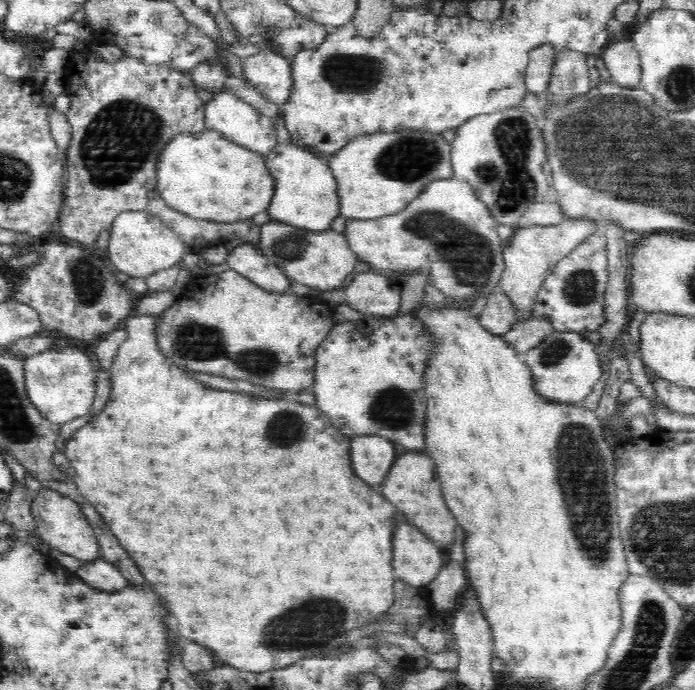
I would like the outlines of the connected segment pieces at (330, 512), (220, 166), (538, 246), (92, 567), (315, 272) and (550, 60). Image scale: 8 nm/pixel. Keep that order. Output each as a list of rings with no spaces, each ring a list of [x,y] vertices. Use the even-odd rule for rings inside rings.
[[[132,315],[132,316],[130,316],[130,317],[126,317],[126,318],[125,318],[125,319],[122,319],[122,320],[121,320],[121,322],[120,322],[120,324],[118,324],[118,328],[121,328],[121,327],[122,327],[122,328],[124,328],[124,332],[126,332],[126,340],[124,340],[124,342],[122,342],[122,344],[120,344],[120,345],[119,345],[119,348],[118,348],[118,350],[116,350],[116,356],[114,356],[114,360],[113,360],[113,362],[112,362],[112,366],[111,366],[111,367],[110,367],[110,368],[109,368],[109,369],[108,369],[108,373],[109,373],[109,397],[108,397],[108,404],[106,404],[106,406],[103,406],[103,409],[102,409],[102,412],[100,412],[100,414],[98,414],[98,416],[96,416],[96,418],[93,418],[93,419],[92,419],[92,420],[94,420],[94,422],[92,422],[92,420],[91,420],[91,421],[90,421],[90,424],[88,424],[88,423],[86,423],[86,424],[85,424],[85,425],[83,425],[83,426],[82,426],[82,427],[80,427],[80,428],[79,428],[79,429],[78,429],[78,430],[76,430],[76,432],[74,432],[74,434],[73,434],[73,436],[72,436],[72,437],[71,437],[71,438],[70,438],[70,439],[69,439],[69,440],[67,440],[67,442],[66,442],[66,443],[65,443],[65,447],[64,447],[64,453],[65,453],[65,455],[66,455],[66,458],[67,458],[67,459],[68,459],[68,460],[69,460],[69,461],[70,461],[70,464],[71,464],[71,466],[72,466],[72,470],[74,470],[74,472],[73,472],[73,473],[72,473],[72,474],[71,474],[71,475],[70,475],[70,477],[69,477],[69,479],[70,479],[70,480],[72,480],[72,481],[74,481],[74,484],[75,484],[75,485],[76,485],[76,488],[78,488],[78,490],[80,490],[80,492],[82,492],[82,496],[84,496],[84,498],[86,498],[86,500],[90,500],[90,502],[92,502],[92,506],[96,506],[96,510],[98,510],[98,514],[100,514],[100,516],[102,516],[102,520],[104,520],[104,522],[106,522],[106,524],[108,524],[108,528],[110,528],[110,530],[112,530],[112,534],[114,534],[114,536],[116,536],[116,540],[118,540],[118,542],[120,542],[120,546],[122,546],[122,548],[124,548],[124,550],[126,550],[126,552],[128,552],[128,556],[130,556],[130,558],[132,558],[132,560],[134,560],[134,564],[136,564],[136,568],[138,568],[138,570],[140,570],[140,574],[142,574],[142,576],[144,576],[144,578],[146,578],[146,582],[148,582],[148,584],[150,584],[150,588],[152,588],[152,590],[154,590],[154,592],[156,592],[156,594],[158,594],[158,598],[160,598],[160,602],[162,602],[162,606],[164,606],[164,610],[166,610],[166,612],[168,612],[168,616],[172,616],[172,618],[174,618],[174,620],[176,620],[176,624],[178,624],[178,626],[176,626],[176,630],[178,630],[178,634],[180,634],[180,636],[181,636],[181,638],[182,638],[182,640],[183,640],[183,642],[193,642],[193,643],[194,643],[194,644],[197,644],[197,645],[198,645],[198,646],[203,646],[203,647],[204,647],[204,648],[206,648],[206,649],[207,649],[207,650],[209,650],[209,652],[211,652],[211,656],[212,656],[212,657],[213,657],[213,658],[214,658],[214,659],[215,659],[215,660],[216,660],[216,662],[217,662],[217,663],[218,663],[218,664],[222,664],[222,665],[226,665],[226,666],[229,666],[229,667],[230,667],[230,668],[235,668],[235,669],[236,669],[236,670],[242,670],[242,671],[244,671],[244,672],[256,672],[256,673],[258,673],[258,672],[264,672],[264,671],[269,671],[269,670],[276,670],[276,669],[279,669],[279,668],[280,668],[280,667],[285,667],[285,666],[286,666],[286,665],[291,665],[291,664],[294,664],[294,663],[295,663],[295,662],[296,662],[296,661],[298,661],[298,660],[300,660],[300,659],[301,659],[301,658],[308,658],[308,654],[314,654],[314,656],[315,656],[315,655],[323,655],[323,654],[328,654],[328,650],[336,650],[336,647],[337,647],[337,646],[338,646],[338,645],[339,645],[339,643],[343,643],[343,642],[344,642],[344,641],[345,641],[345,640],[342,640],[342,642],[336,642],[336,637],[339,637],[339,636],[340,636],[340,635],[342,635],[342,634],[343,634],[343,632],[344,632],[344,629],[343,629],[343,625],[344,625],[344,622],[345,622],[345,619],[346,619],[346,614],[368,614],[368,620],[374,620],[374,619],[377,619],[377,618],[378,618],[378,619],[381,619],[381,618],[382,618],[382,615],[384,615],[384,614],[385,614],[385,612],[386,612],[386,610],[388,610],[388,608],[390,608],[390,604],[392,604],[392,603],[393,603],[393,602],[392,602],[392,598],[394,598],[394,594],[392,594],[392,584],[394,584],[394,580],[392,580],[392,574],[390,574],[390,572],[392,572],[392,570],[390,570],[390,558],[392,558],[392,544],[390,544],[390,538],[392,538],[392,536],[390,536],[390,530],[396,530],[396,526],[398,526],[398,510],[396,510],[396,508],[392,508],[392,506],[388,506],[388,504],[386,504],[386,502],[384,502],[384,498],[382,498],[382,494],[378,494],[378,492],[376,492],[376,490],[372,490],[372,488],[368,488],[368,484],[366,484],[366,482],[362,482],[362,480],[360,480],[360,478],[356,478],[356,474],[354,474],[354,472],[352,472],[352,466],[350,466],[350,458],[348,458],[348,450],[350,450],[350,442],[348,442],[348,438],[346,438],[346,436],[342,436],[342,434],[340,434],[340,432],[338,432],[338,430],[336,430],[336,428],[332,428],[332,426],[330,426],[330,422],[326,422],[326,418],[324,418],[324,414],[320,414],[320,412],[318,412],[318,410],[316,410],[316,407],[315,407],[315,405],[312,405],[312,406],[310,406],[310,405],[303,405],[303,404],[302,404],[302,403],[300,403],[300,402],[297,402],[297,401],[296,401],[296,400],[295,400],[295,399],[293,399],[293,400],[290,400],[290,401],[288,401],[288,402],[286,402],[286,400],[282,400],[282,399],[281,399],[281,398],[280,398],[280,400],[266,400],[266,399],[265,399],[265,398],[250,398],[250,396],[240,396],[240,394],[234,394],[234,392],[218,392],[218,390],[210,390],[210,388],[204,388],[204,386],[202,386],[202,384],[200,384],[200,382],[196,382],[196,380],[194,380],[194,378],[188,378],[188,374],[184,374],[184,372],[185,372],[185,371],[182,371],[182,372],[180,372],[180,370],[178,370],[178,368],[177,368],[177,366],[176,366],[176,365],[173,365],[173,364],[172,364],[172,363],[171,363],[171,362],[170,362],[170,361],[168,361],[168,360],[165,360],[165,358],[164,358],[164,357],[162,357],[162,355],[160,355],[160,351],[159,351],[159,350],[158,350],[158,349],[157,349],[157,348],[158,348],[158,346],[157,346],[157,343],[156,343],[156,342],[155,342],[155,334],[153,334],[153,328],[154,328],[154,327],[155,327],[155,320],[156,320],[156,319],[158,319],[158,318],[159,318],[159,316],[136,316],[136,315]],[[240,630],[250,630],[250,638],[256,638],[256,646],[246,646],[246,648],[244,648],[244,646],[240,646]],[[296,648],[298,648],[298,650],[300,650],[300,656],[298,656],[298,658],[294,658],[294,656],[288,656],[288,654],[286,654],[286,656],[284,656],[284,654],[282,654],[282,652],[280,652],[280,650],[292,650],[292,652],[296,652]]]
[[[215,130],[182,133],[160,154],[155,188],[168,206],[192,219],[223,223],[252,220],[254,214],[268,210],[274,196],[274,178],[262,156]]]
[[[564,220],[554,226],[528,226],[519,228],[503,246],[503,259],[505,269],[501,274],[498,289],[509,300],[513,314],[517,317],[515,322],[520,322],[524,314],[533,312],[534,300],[538,295],[543,278],[552,272],[553,266],[565,254],[568,254],[578,243],[598,230],[598,226],[588,221],[574,222]]]
[[[102,558],[94,563],[82,565],[75,572],[75,576],[90,589],[106,594],[120,593],[129,586],[126,578],[120,575],[120,571]]]
[[[267,222],[260,226],[260,244],[256,248],[270,262],[273,262],[289,280],[296,284],[309,286],[314,295],[323,291],[340,289],[346,278],[350,278],[357,256],[349,247],[343,233],[332,229],[320,234],[312,234],[306,229],[298,229],[296,226],[288,226],[282,222]]]
[[[552,45],[538,46],[529,52],[529,61],[522,76],[527,93],[541,97],[548,92],[557,52]]]

